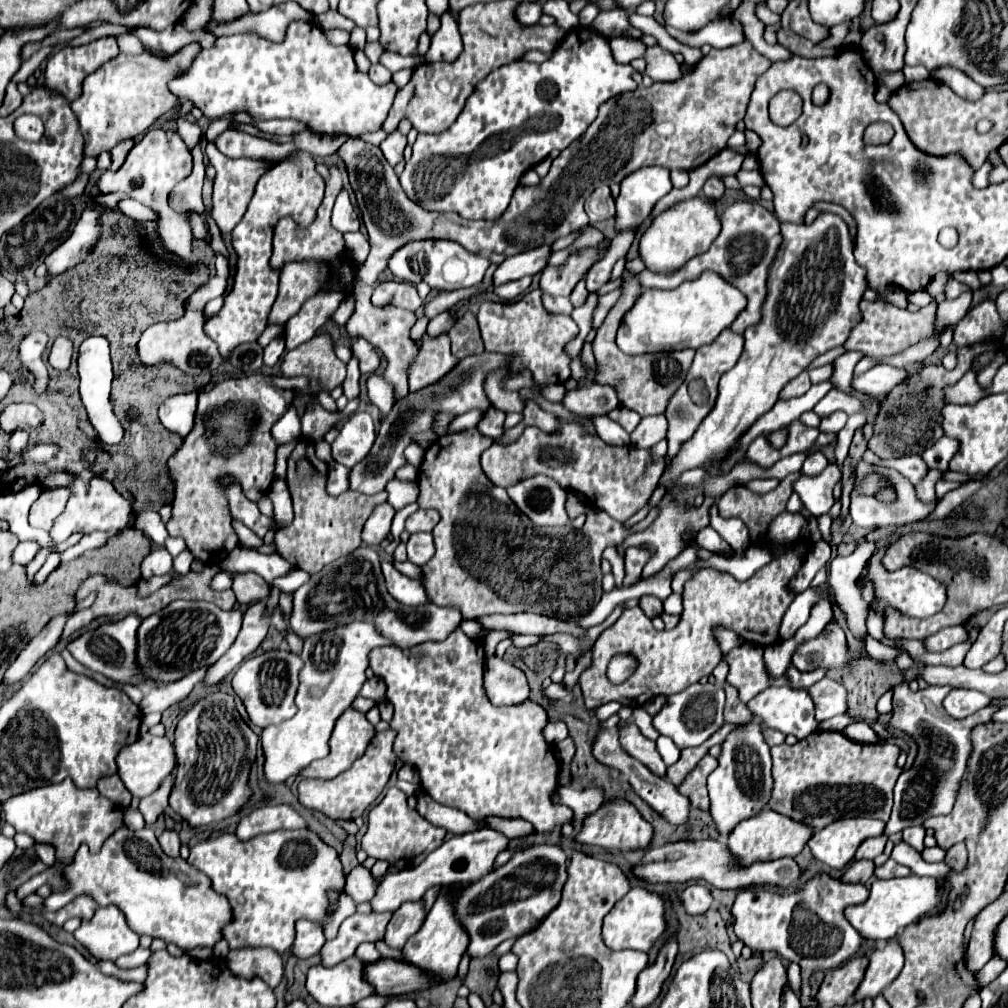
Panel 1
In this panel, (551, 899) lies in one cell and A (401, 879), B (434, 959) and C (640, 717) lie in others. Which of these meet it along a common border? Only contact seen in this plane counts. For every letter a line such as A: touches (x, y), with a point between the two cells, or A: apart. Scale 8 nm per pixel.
A: touches (481, 877)
B: touches (461, 923)
C: apart

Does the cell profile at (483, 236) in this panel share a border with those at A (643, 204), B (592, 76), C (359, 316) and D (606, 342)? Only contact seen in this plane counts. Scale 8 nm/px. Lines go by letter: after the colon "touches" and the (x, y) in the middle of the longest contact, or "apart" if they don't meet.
A: touches (643, 167)
B: touches (453, 211)
C: touches (364, 285)
D: apart

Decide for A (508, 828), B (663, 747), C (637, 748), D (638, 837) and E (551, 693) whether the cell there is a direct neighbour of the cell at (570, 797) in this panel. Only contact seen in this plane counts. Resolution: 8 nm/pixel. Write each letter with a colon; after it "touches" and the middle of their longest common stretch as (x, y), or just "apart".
A: apart
B: apart
C: apart
D: touches (588, 816)
E: apart

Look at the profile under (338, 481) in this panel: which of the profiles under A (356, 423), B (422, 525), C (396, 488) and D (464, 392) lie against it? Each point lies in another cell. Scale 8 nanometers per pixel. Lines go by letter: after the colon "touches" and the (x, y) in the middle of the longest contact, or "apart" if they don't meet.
A: touches (342, 464)
B: apart
C: apart
D: touches (348, 478)

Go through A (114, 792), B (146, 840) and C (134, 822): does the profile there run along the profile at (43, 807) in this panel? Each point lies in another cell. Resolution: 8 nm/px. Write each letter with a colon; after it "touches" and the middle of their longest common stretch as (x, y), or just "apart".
A: touches (107, 798)
B: touches (89, 849)
C: touches (123, 815)

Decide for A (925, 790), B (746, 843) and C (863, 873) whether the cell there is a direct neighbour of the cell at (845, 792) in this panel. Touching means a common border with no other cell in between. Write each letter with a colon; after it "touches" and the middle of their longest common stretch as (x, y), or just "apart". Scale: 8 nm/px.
A: touches (893, 796)
B: touches (790, 818)
C: apart

